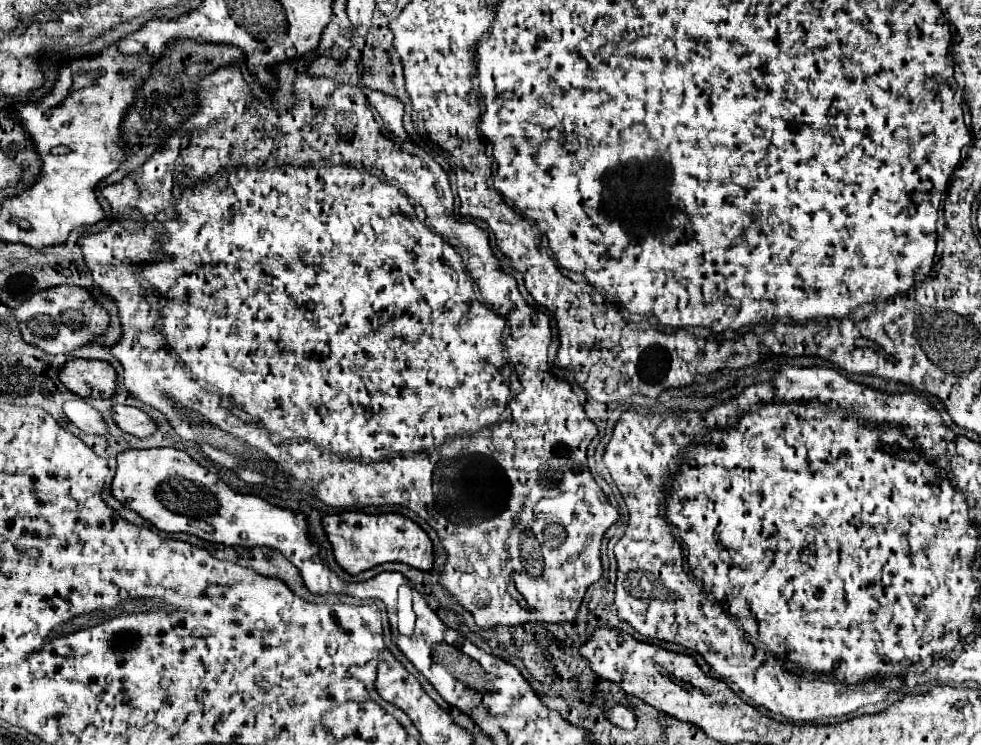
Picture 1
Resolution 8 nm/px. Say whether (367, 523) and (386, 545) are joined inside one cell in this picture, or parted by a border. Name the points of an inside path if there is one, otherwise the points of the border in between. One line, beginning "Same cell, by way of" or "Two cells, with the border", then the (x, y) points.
Same cell, by way of (377, 533)

